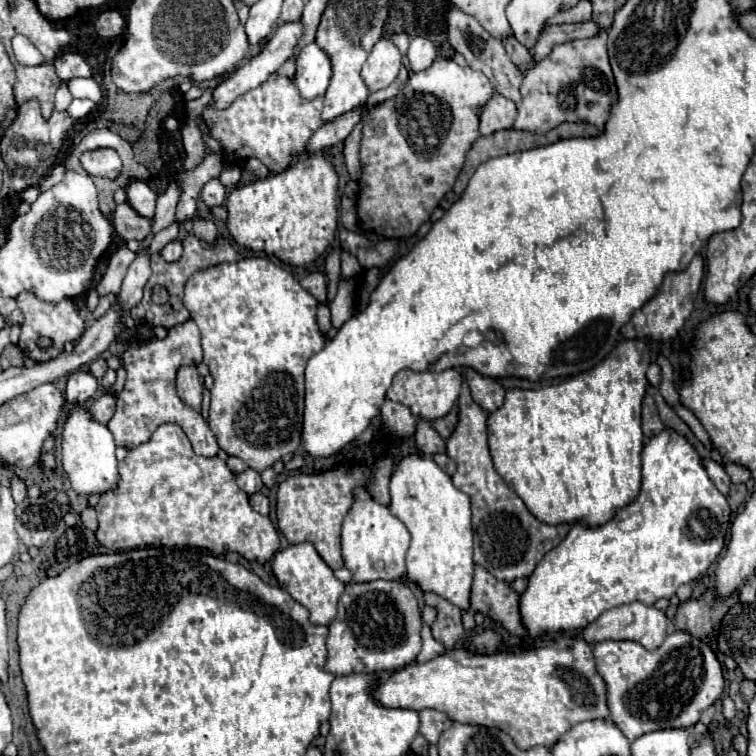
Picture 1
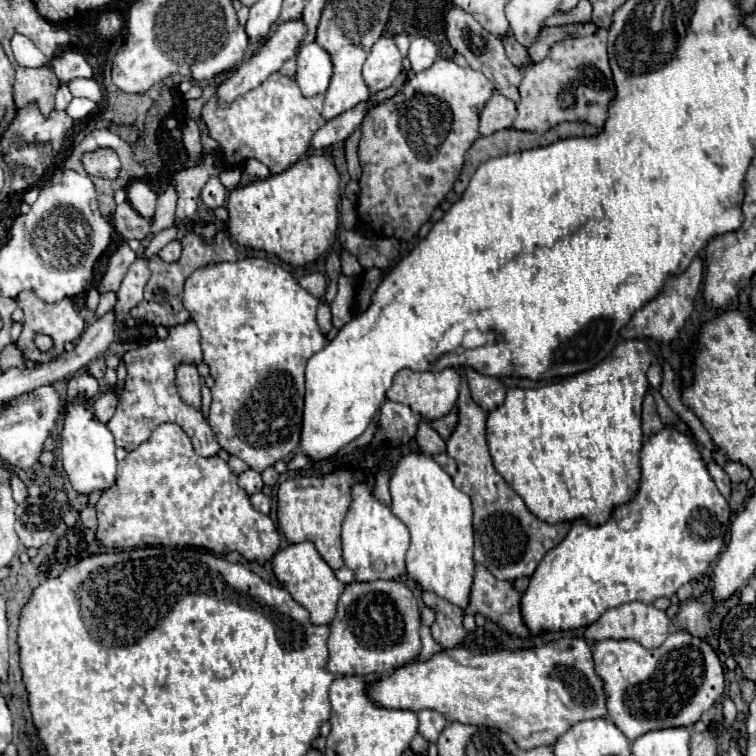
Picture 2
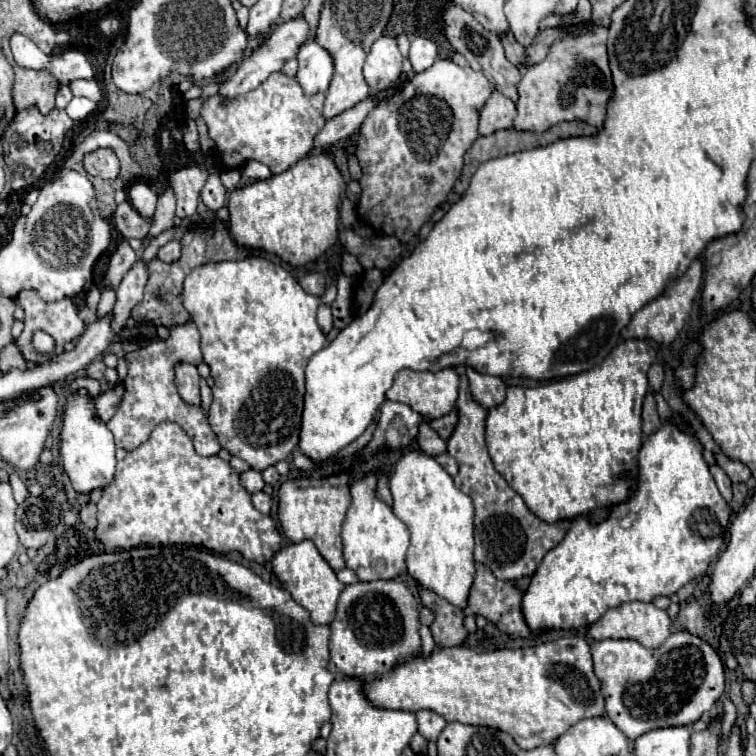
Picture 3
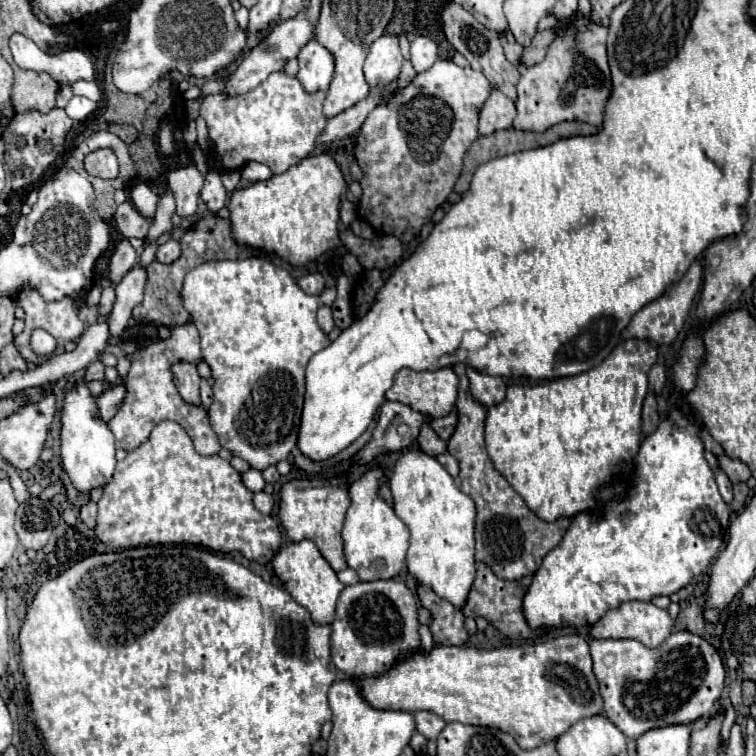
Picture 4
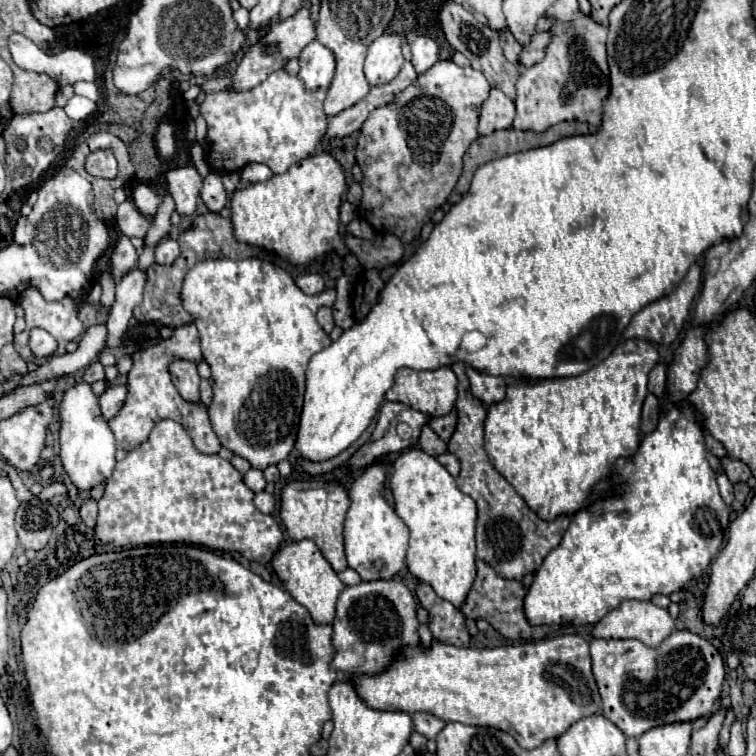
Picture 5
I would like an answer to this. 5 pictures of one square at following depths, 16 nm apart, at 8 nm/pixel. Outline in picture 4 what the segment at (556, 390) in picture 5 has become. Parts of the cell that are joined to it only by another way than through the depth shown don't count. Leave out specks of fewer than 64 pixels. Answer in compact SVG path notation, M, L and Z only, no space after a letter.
M636 338L626 340L616 350L612 350L610 356L602 364L598 364L596 368L590 368L588 372L582 372L582 374L572 376L572 378L548 380L548 382L542 382L542 384L536 384L536 386L522 386L522 384L508 386L504 402L488 408L488 416L486 416L486 450L488 450L488 456L494 464L494 468L524 498L524 502L528 504L528 508L532 508L532 512L536 512L536 516L540 516L542 520L556 520L558 516L574 516L576 512L584 512L584 510L594 508L596 502L606 502L606 500L612 500L612 498L620 498L624 494L622 484L614 484L614 486L608 486L608 488L598 488L598 486L600 484L610 484L614 480L616 470L618 470L618 462L620 460L630 462L636 456L638 448L640 448L640 410L642 410L644 396L648 392L648 372L656 364L656 360L658 360L658 352L646 340L636 340Z

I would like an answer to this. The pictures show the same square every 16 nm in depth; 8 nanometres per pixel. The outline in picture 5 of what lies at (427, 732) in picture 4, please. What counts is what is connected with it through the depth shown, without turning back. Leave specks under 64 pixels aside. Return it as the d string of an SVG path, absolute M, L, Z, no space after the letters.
M414 712L412 714L412 724L414 724L414 732L426 736L426 738L436 738L436 734L444 728L444 722L432 714L424 714L424 712Z

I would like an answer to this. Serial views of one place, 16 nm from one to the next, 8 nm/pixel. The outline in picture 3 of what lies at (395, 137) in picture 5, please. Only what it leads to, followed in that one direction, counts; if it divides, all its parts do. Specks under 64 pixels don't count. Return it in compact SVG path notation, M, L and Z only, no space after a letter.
M436 60L432 68L416 74L402 92L380 102L366 116L356 144L356 158L364 172L360 180L362 196L358 214L372 230L394 234L398 240L410 242L422 224L430 220L434 210L454 188L454 182L462 172L464 154L478 138L478 114L490 92L490 82L482 72L476 72L470 66L460 68L452 60Z

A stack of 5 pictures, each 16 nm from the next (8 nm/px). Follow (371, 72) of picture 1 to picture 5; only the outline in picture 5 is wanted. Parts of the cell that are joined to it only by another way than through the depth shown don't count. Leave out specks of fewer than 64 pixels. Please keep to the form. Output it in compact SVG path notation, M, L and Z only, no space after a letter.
M382 34L370 44L364 64L364 74L370 86L386 84L400 72L404 64L402 40L404 34Z

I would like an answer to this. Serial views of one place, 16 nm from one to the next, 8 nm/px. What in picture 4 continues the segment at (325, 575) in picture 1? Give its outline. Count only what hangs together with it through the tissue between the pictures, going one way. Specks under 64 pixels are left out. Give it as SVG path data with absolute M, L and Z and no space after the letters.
M312 540L290 542L284 548L280 548L272 560L272 568L284 584L284 588L292 594L292 598L310 612L314 624L330 624L334 620L336 600L344 590L344 584L338 580L336 572L330 568L330 564L320 554L316 544L312 544Z

